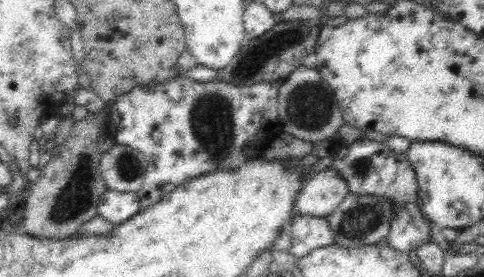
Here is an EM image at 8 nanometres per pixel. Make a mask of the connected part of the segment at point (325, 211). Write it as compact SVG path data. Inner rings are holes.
M326 168L303 182L294 199L293 213L326 218L348 194L344 180L332 168Z

